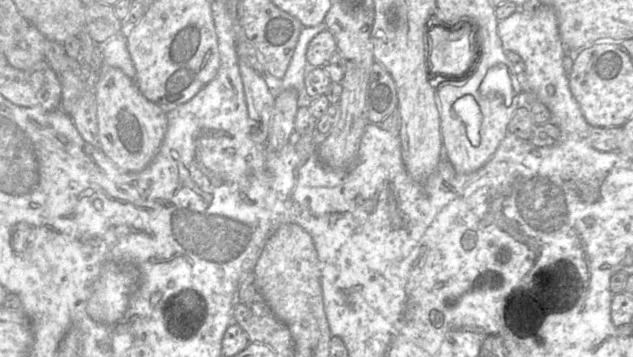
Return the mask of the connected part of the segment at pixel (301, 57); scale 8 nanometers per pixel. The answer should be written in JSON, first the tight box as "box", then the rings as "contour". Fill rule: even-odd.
{"box":[279,22,327,107],"contour":[[[324,22],[316,26],[302,28],[297,44],[293,50],[291,61],[282,78],[282,83],[279,88],[280,93],[290,88],[297,90],[298,107],[308,107],[310,99],[312,99],[308,96],[305,88],[305,75],[315,67],[307,63],[307,47],[315,35],[326,29],[327,26]]]}

